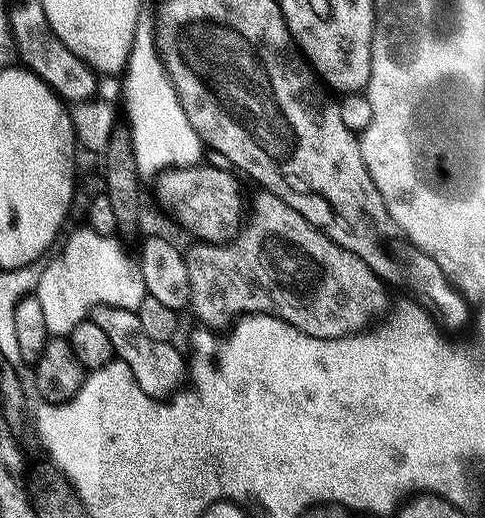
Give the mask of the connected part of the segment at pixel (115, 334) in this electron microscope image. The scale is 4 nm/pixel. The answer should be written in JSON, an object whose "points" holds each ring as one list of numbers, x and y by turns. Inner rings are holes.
{"points":[[102,304,100,308,93,309,91,319,95,322,95,326,103,326,107,338,111,338,113,343,114,357,128,366,143,394,154,398,162,394,173,394,186,383,187,360,183,352,181,356,180,350,175,346,176,343,147,338,143,330,143,322,139,322,136,312]]}

